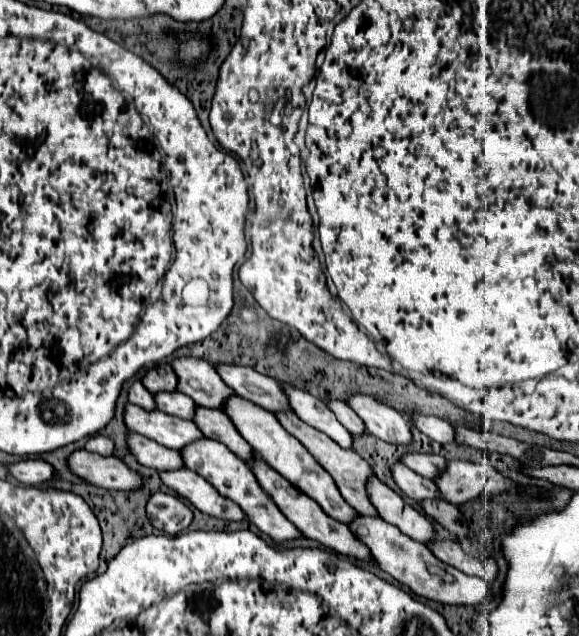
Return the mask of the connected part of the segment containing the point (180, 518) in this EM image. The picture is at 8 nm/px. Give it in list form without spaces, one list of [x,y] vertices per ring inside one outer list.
[[[160,491],[150,495],[146,503],[146,515],[156,529],[168,535],[180,533],[192,521],[192,511],[186,507],[184,501],[180,501],[174,495],[160,493]]]

